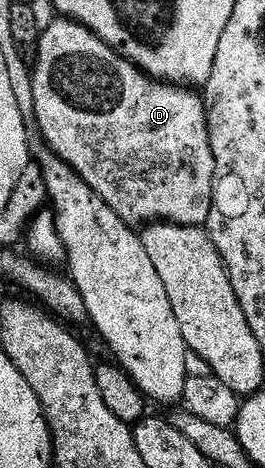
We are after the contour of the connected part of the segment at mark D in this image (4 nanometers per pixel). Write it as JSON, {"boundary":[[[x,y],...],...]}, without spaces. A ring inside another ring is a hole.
{"boundary":[[[55,19],[41,31],[41,37],[37,41],[35,50],[37,62],[32,62],[33,74],[33,102],[35,103],[35,126],[39,131],[40,140],[44,141],[64,165],[69,166],[77,178],[85,184],[123,223],[134,227],[144,227],[150,223],[172,223],[175,225],[195,225],[205,227],[209,224],[211,215],[211,203],[213,202],[213,181],[215,179],[215,155],[211,155],[211,139],[209,138],[209,124],[205,114],[205,102],[200,96],[197,97],[192,88],[180,85],[170,85],[163,81],[156,81],[154,77],[148,77],[142,73],[136,65],[132,65],[126,57],[121,57],[99,35],[91,32],[86,25],[80,25],[78,21],[68,19]]]}

